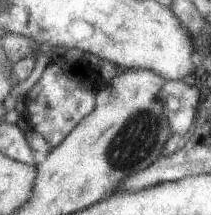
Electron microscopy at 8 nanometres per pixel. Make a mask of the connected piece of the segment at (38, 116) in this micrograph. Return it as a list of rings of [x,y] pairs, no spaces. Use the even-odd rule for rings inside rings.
[[[61,57],[51,61],[23,99],[22,107],[28,108],[28,124],[52,148],[56,148],[82,118],[94,110],[95,98],[102,84],[96,69],[85,61],[74,66]]]

